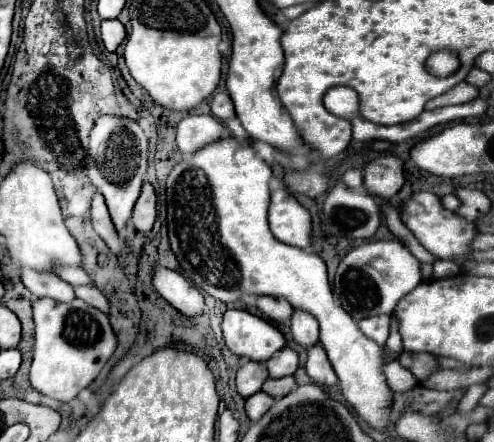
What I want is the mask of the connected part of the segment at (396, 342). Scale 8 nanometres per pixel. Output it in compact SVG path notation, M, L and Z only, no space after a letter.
M392 314L392 326L390 326L390 338L386 342L388 350L392 354L400 354L402 352L402 342L400 342L400 332L398 332L398 318Z

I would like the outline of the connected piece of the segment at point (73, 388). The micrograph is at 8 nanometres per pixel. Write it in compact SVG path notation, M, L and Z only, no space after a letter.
M36 298L32 300L32 318L36 324L36 346L34 346L34 360L30 368L30 382L38 392L46 396L60 402L70 402L72 398L78 396L80 390L84 390L94 382L102 366L116 350L116 336L112 334L108 316L78 298L74 298L70 304L56 302L52 298Z

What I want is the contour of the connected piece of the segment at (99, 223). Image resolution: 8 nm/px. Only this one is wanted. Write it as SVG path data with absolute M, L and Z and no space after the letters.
M96 192L94 198L92 198L92 226L94 226L96 234L108 244L108 248L110 248L116 256L128 252L128 244L126 244L126 240L120 240L120 236L118 236L116 230L112 228L112 218L110 218L110 214L108 214L104 196L98 194L98 192Z

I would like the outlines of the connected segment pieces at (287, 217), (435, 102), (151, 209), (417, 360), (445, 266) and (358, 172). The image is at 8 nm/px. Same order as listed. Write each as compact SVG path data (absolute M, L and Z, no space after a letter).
M284 188L272 192L268 222L276 240L296 248L310 248L310 212Z
M460 82L458 86L454 86L446 94L442 94L438 98L432 98L426 104L426 110L434 110L434 108L440 108L440 106L452 106L452 104L464 104L464 102L474 100L476 96L478 96L478 88L476 86L470 86L468 82Z
M144 182L140 198L134 206L132 222L134 222L136 230L148 234L152 230L154 220L156 220L156 194L154 194L154 188L150 186L150 182Z
M402 352L400 354L400 358L398 358L398 362L402 364L402 366L406 366L408 370L412 370L412 374L422 382L424 378L428 378L436 368L438 368L438 364L436 364L436 358L432 356L432 354L426 354L426 352L420 352L420 354L414 354L414 352Z
M436 260L434 262L434 278L448 278L448 276L456 276L460 272L460 266L456 262L448 262L448 260Z
M360 166L348 168L348 170L342 174L342 180L344 180L344 184L350 186L350 188L362 186L362 168L360 168Z

